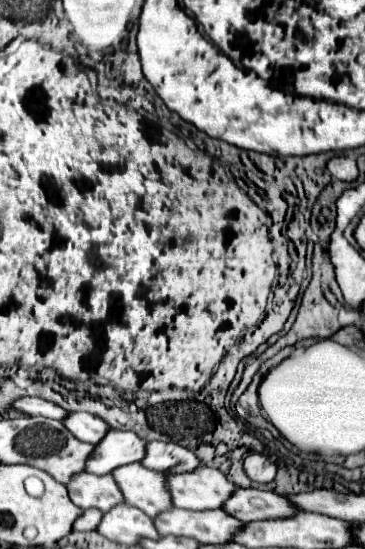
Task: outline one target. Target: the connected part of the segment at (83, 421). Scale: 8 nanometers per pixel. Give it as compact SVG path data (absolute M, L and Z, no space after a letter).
M70 412L62 422L72 434L76 434L76 438L80 438L88 444L100 442L100 438L104 438L104 430L110 428L104 420L88 414L88 412Z

